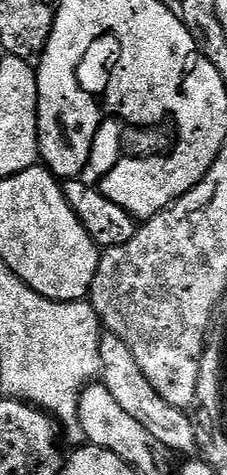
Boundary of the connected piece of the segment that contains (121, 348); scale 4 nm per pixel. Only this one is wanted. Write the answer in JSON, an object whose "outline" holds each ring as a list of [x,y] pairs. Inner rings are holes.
{"outline":[[[105,332],[100,339],[99,345],[100,359],[100,381],[104,387],[110,390],[117,401],[134,421],[140,425],[152,437],[157,438],[160,444],[166,445],[175,454],[184,454],[184,457],[191,456],[197,452],[195,443],[194,427],[192,427],[189,414],[179,407],[170,405],[146,380],[145,374],[138,368],[138,361],[134,358],[134,353],[130,352],[126,343],[116,334]]]}

